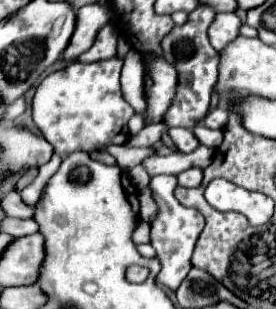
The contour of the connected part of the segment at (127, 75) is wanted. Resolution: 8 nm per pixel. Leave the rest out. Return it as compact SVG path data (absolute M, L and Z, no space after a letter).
M131 48L122 67L122 93L134 111L146 117L146 93L144 93L144 62L142 54Z

